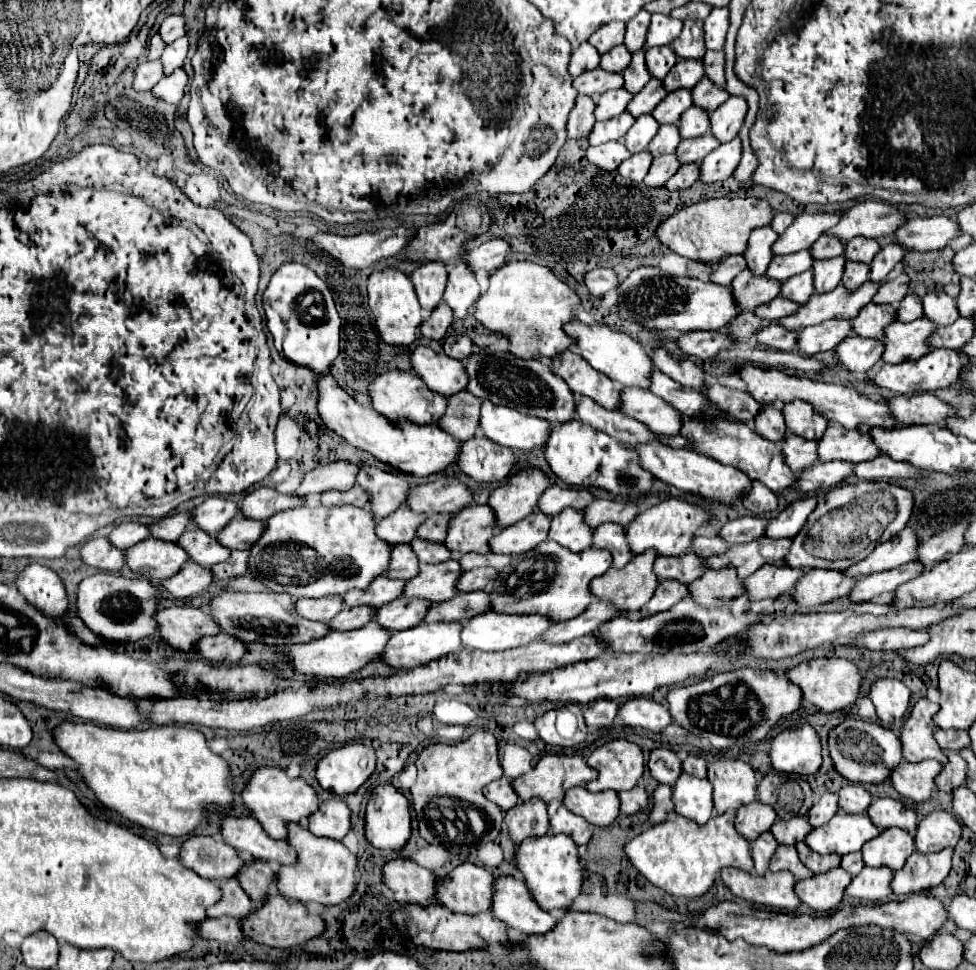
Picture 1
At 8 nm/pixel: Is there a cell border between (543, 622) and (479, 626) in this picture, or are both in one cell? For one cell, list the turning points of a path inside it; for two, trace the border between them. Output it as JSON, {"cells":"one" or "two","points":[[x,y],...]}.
{"cells":"one","points":[[501,626]]}

